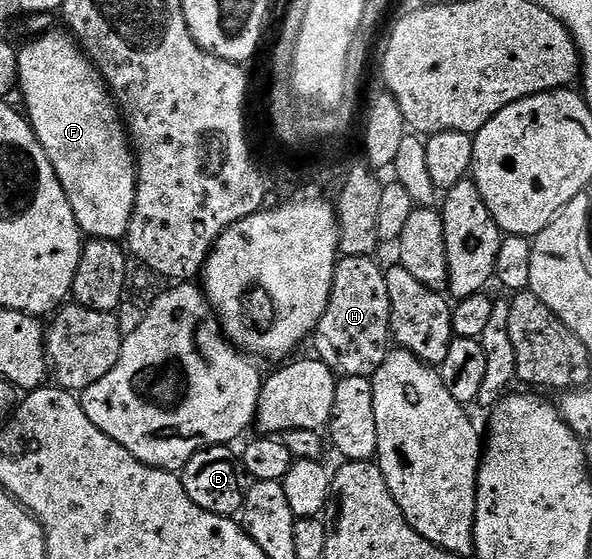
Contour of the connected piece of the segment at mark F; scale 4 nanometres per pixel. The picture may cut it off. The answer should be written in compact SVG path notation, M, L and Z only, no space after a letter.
M49 30L33 43L19 48L19 94L24 94L26 118L32 125L66 197L81 232L93 239L123 240L128 234L132 210L136 204L136 156L122 118L107 83L92 60L84 54L79 43L67 30Z

